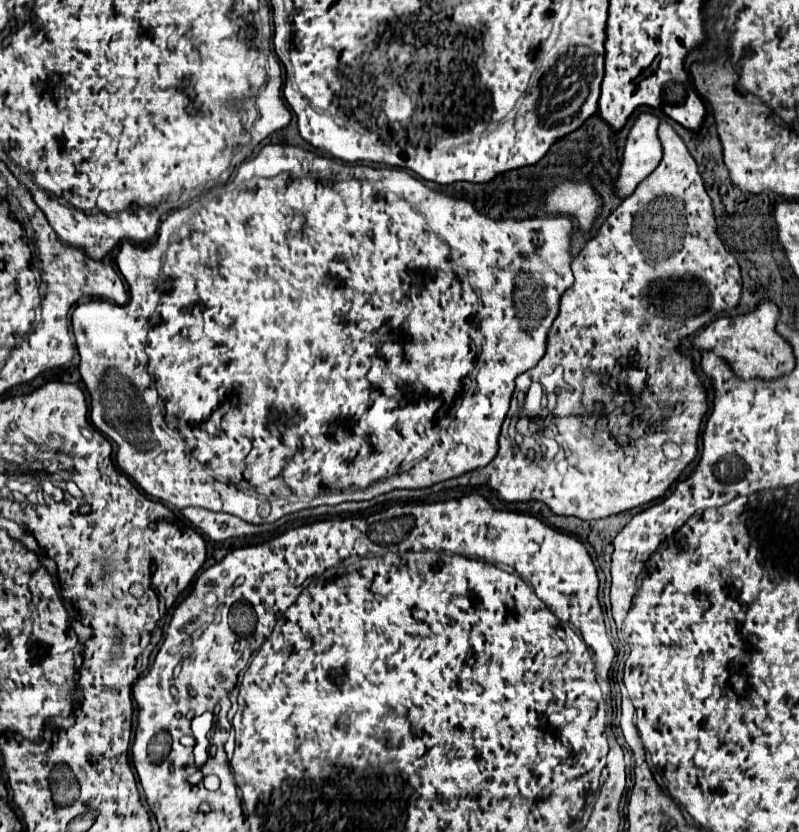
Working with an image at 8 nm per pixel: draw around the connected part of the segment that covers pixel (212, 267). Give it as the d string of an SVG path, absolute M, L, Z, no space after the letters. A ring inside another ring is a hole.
M287 144L263 146L255 158L239 166L237 176L247 181L245 188L215 188L193 200L187 208L175 209L160 225L153 244L121 244L115 262L129 284L129 302L125 306L92 299L73 310L71 326L81 356L79 372L91 394L91 422L117 444L117 466L159 502L169 502L177 508L197 506L211 512L225 512L249 524L275 522L285 514L321 504L371 500L395 488L427 488L487 466L497 454L497 438L509 410L515 378L537 366L545 356L547 334L559 310L559 296L573 284L573 272L569 268L571 220L565 216L491 220L481 216L467 200L435 192L405 170L363 164L349 166L347 162L317 156ZM393 314L407 314L407 326L403 330L393 328ZM163 404L165 422L178 431L179 438L167 432L167 424L163 424Z

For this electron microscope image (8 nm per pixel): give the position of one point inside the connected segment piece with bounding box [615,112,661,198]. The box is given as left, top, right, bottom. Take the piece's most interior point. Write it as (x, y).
(642, 155)

